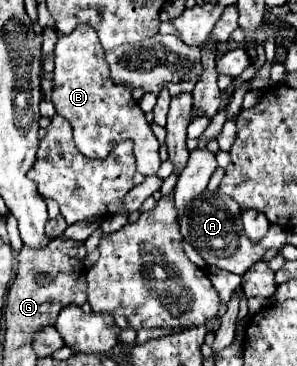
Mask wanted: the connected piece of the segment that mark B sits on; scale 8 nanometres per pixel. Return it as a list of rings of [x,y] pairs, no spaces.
[[[80,25],[80,29],[70,35],[60,35],[54,49],[54,71],[52,71],[52,103],[56,113],[74,129],[76,147],[92,159],[104,159],[120,141],[130,139],[134,143],[136,165],[142,175],[156,175],[162,161],[158,155],[160,143],[156,141],[144,111],[132,99],[132,91],[122,85],[112,85],[108,81],[108,65],[104,61],[104,49],[90,25]]]

